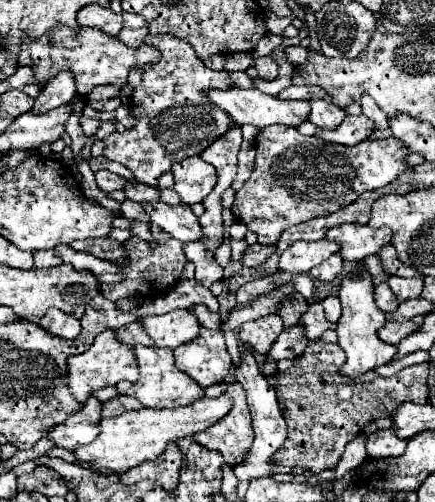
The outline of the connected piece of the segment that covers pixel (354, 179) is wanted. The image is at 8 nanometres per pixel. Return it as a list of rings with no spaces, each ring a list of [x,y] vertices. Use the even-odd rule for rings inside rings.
[[[267,126],[261,130],[255,150],[255,168],[245,186],[235,194],[231,210],[239,222],[249,226],[247,230],[257,234],[257,242],[263,246],[277,244],[281,232],[289,226],[319,216],[329,216],[353,204],[363,192],[391,184],[401,172],[407,170],[405,160],[409,156],[407,146],[397,138],[365,140],[357,146],[341,146],[333,142],[325,144],[315,136],[301,136],[295,128],[287,126]],[[303,142],[307,142],[307,148],[301,146]],[[309,168],[317,168],[319,172],[315,176],[323,174],[327,184],[321,186],[321,178],[305,178]]]

